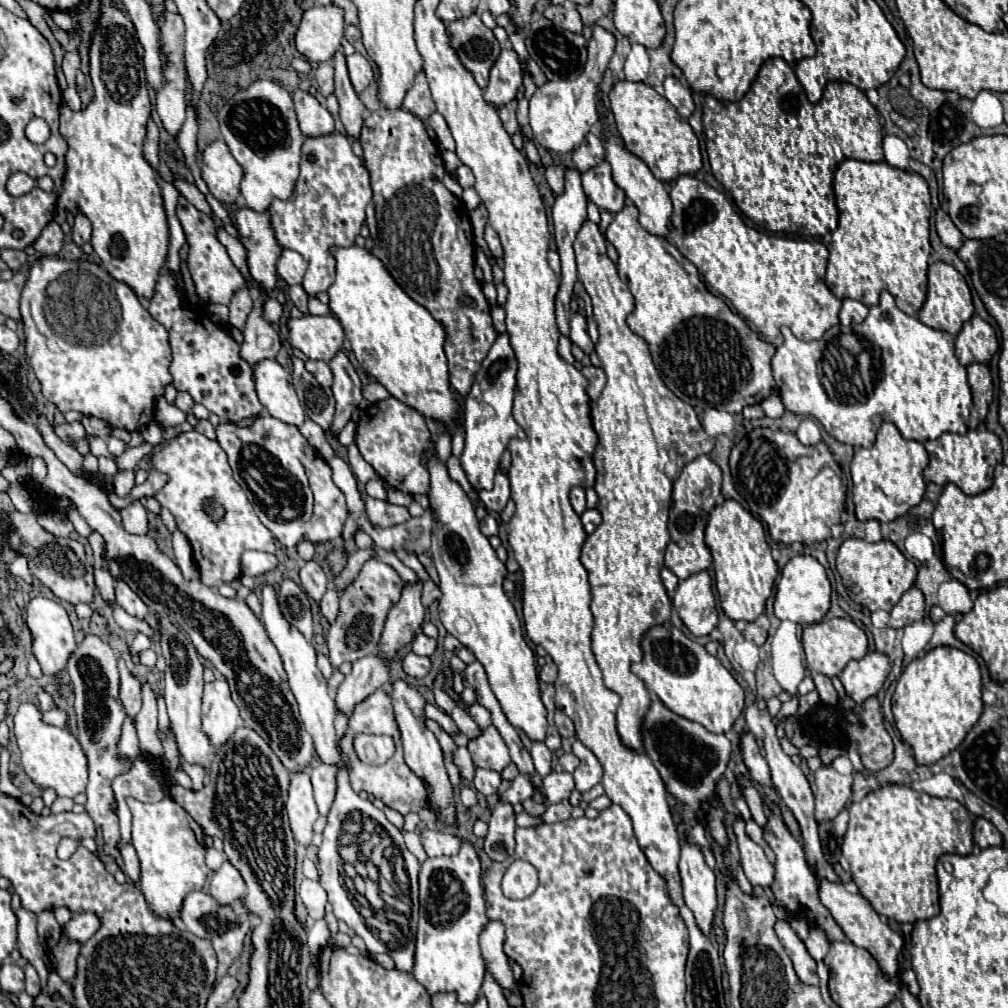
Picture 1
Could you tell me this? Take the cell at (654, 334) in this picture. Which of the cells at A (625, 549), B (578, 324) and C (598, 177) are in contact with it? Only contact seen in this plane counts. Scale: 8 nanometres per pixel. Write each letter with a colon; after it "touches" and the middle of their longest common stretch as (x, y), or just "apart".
A: touches (648, 345)
B: apart
C: touches (621, 209)

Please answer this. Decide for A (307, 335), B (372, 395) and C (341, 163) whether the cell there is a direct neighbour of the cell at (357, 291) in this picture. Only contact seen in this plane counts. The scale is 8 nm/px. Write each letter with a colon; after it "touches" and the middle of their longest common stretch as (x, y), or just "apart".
A: touches (342, 327)
B: touches (383, 386)
C: touches (334, 260)

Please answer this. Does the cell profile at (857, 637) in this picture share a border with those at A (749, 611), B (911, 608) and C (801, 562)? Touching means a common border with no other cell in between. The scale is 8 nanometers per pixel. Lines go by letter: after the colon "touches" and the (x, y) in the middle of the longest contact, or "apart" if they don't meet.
A: apart
B: apart
C: touches (814, 622)

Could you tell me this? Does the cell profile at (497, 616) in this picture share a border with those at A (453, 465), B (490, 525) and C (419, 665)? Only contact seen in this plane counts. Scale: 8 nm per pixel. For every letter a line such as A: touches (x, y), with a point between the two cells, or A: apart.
A: touches (455, 480)
B: touches (481, 530)
C: apart

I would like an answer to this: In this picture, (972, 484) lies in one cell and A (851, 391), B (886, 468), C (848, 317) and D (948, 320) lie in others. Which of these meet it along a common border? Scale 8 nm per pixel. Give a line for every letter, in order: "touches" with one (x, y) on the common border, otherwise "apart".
A: touches (946, 432)
B: touches (927, 465)
C: apart
D: apart

